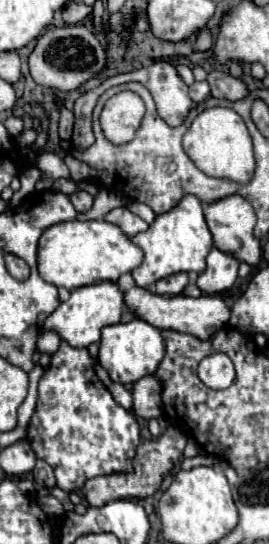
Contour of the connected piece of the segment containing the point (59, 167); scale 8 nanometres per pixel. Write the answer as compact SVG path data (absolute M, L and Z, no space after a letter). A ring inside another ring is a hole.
M40 153L38 159L36 159L36 165L38 165L38 167L44 171L44 175L46 175L46 179L36 185L36 191L50 189L52 183L54 183L56 179L60 179L60 177L72 181L70 169L68 169L66 163L64 163L58 155L54 155L54 153Z

